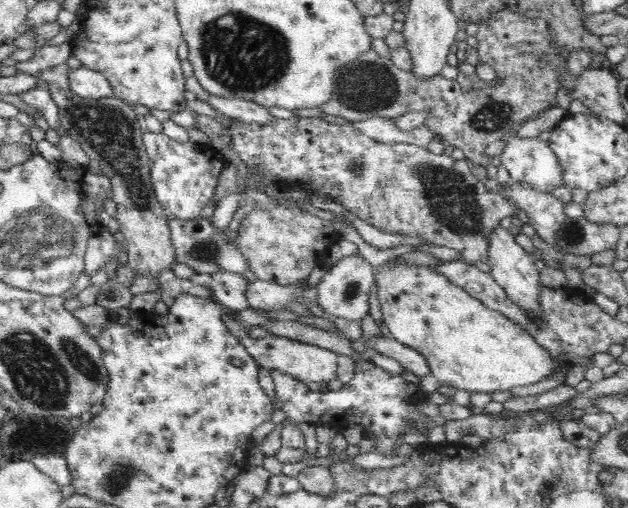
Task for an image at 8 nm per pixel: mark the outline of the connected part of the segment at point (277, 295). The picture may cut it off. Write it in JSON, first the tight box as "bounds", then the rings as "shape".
{"bounds":[246,281,315,311],"shape":[[[268,281],[249,282],[246,289],[248,305],[253,309],[276,311],[285,309],[289,303],[314,303],[315,286],[277,285]]]}

